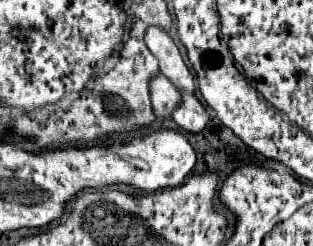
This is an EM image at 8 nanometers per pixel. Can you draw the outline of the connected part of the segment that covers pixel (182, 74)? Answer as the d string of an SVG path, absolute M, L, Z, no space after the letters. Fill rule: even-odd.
M148 27L146 45L160 61L160 73L166 75L180 93L194 93L194 77L182 61L182 55L168 33L160 27Z

